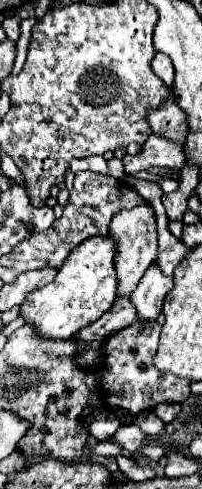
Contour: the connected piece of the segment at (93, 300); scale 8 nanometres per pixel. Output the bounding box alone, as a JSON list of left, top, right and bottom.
[21,236,117,340]

